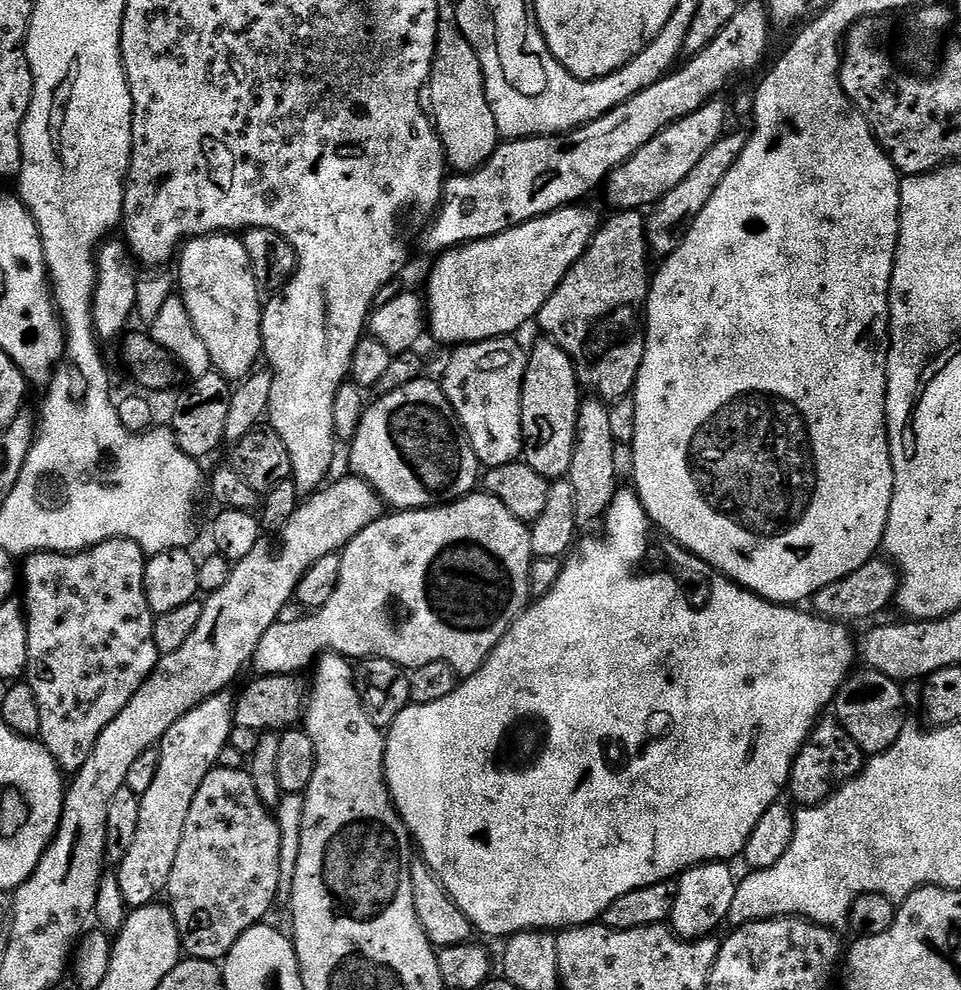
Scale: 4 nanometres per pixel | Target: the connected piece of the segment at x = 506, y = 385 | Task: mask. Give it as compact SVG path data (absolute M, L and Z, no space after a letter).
M499 336L497 340L480 340L476 344L461 344L444 368L442 387L444 397L456 412L460 427L468 435L470 446L485 469L515 464L521 459L522 446L522 382L528 365L526 348L512 336Z

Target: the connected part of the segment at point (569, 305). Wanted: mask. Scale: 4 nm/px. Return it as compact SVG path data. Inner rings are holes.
M620 210L612 215L616 216L605 219L597 228L590 246L564 275L554 294L550 294L538 317L538 325L544 331L541 333L553 340L559 348L566 350L566 354L576 365L576 380L581 389L605 402L620 400L636 387L636 375L644 357L646 305L650 287L650 249L645 213L640 210Z

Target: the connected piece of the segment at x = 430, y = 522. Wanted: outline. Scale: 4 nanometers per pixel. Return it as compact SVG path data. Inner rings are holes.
M477 490L470 496L455 500L452 504L442 504L439 508L417 508L415 510L396 510L376 520L362 534L358 534L344 547L340 553L340 573L338 586L334 594L330 594L330 602L326 606L315 609L311 614L304 614L301 620L292 620L289 624L277 622L262 634L262 642L258 642L258 650L254 657L255 671L261 676L296 676L304 667L311 665L321 654L332 653L347 656L349 661L389 660L398 667L411 670L418 666L426 666L430 662L448 664L456 671L457 677L473 676L486 662L486 658L498 646L498 642L510 630L516 617L523 614L530 603L530 566L533 562L532 533L529 525L524 524L498 498L489 496L483 490Z

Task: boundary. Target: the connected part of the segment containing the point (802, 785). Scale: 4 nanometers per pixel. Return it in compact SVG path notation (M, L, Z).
M824 718L813 727L808 741L794 758L792 773L788 775L788 788L800 806L815 806L828 799L847 780L860 775L866 763L863 750L855 745L846 730L835 718Z

